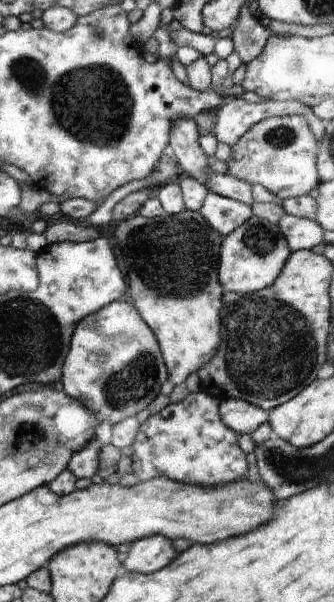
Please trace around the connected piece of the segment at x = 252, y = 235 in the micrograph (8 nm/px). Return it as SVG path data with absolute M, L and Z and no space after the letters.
M253 215L225 237L219 264L219 282L228 292L244 295L258 293L275 284L291 254L286 236L279 226Z

